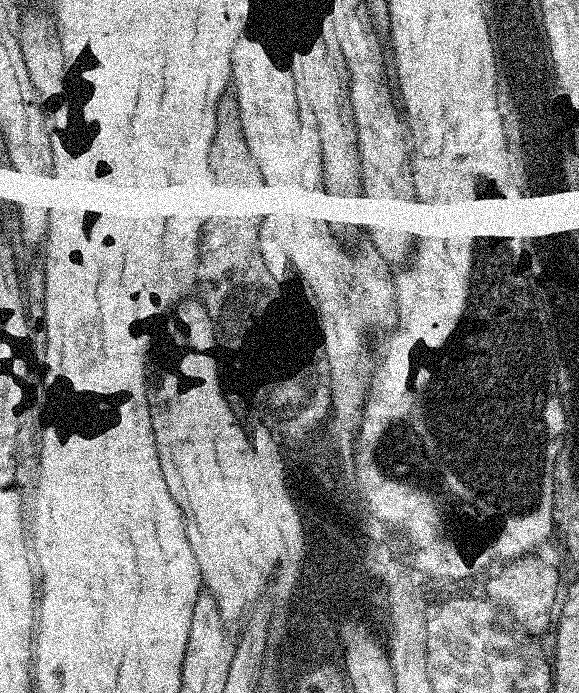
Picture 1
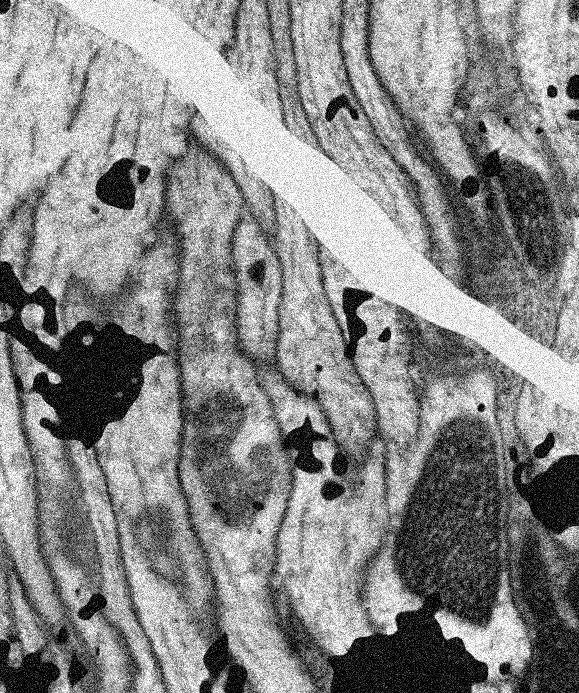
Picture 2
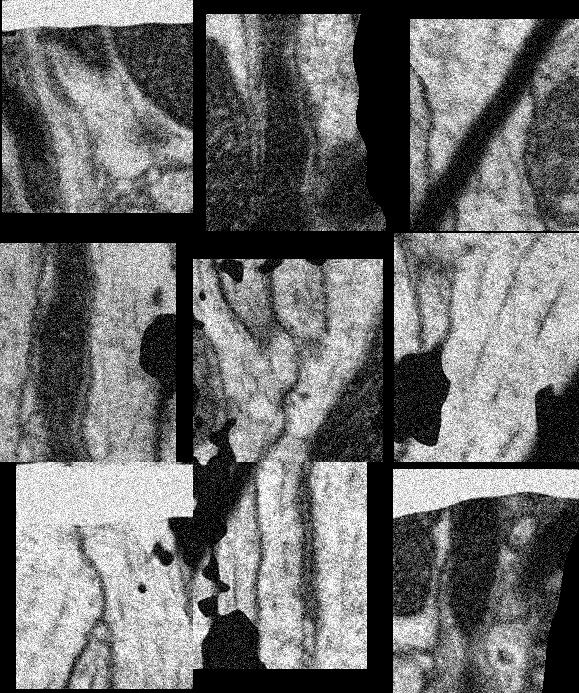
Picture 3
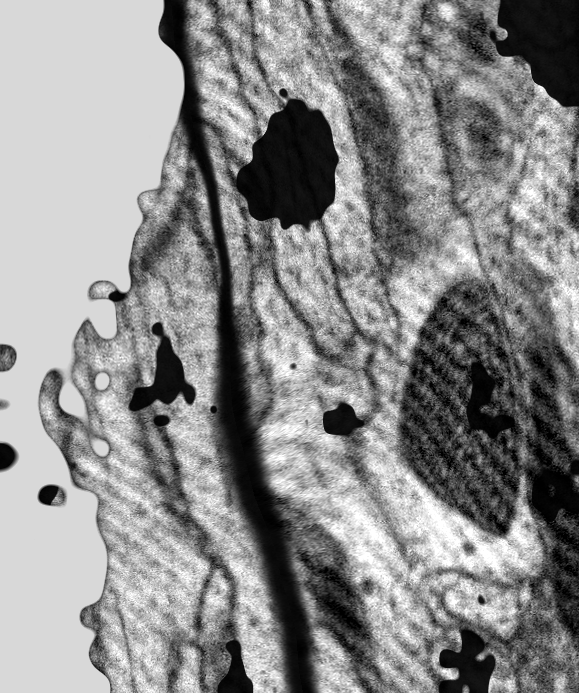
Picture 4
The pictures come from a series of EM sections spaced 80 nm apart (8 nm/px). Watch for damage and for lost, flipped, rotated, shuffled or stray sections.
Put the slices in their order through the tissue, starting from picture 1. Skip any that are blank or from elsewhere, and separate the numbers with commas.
1, 3, 4, 2

